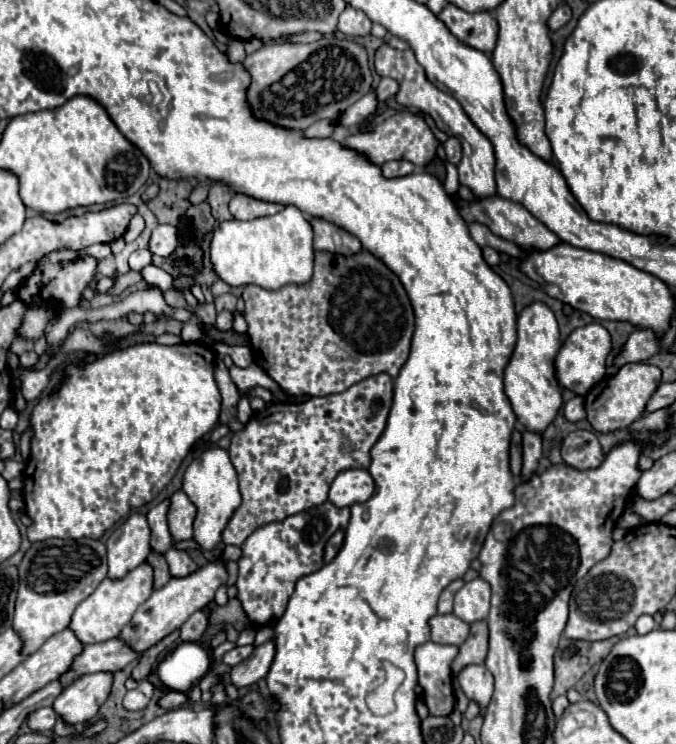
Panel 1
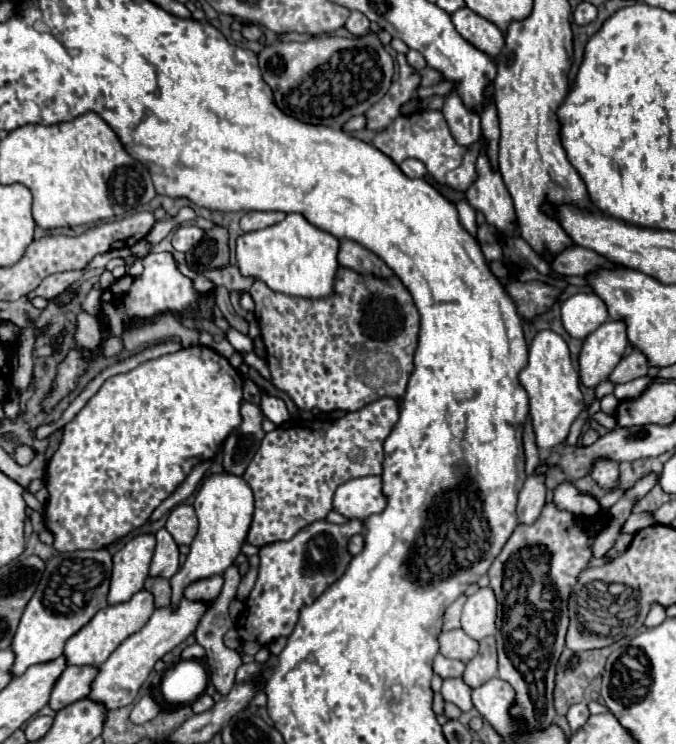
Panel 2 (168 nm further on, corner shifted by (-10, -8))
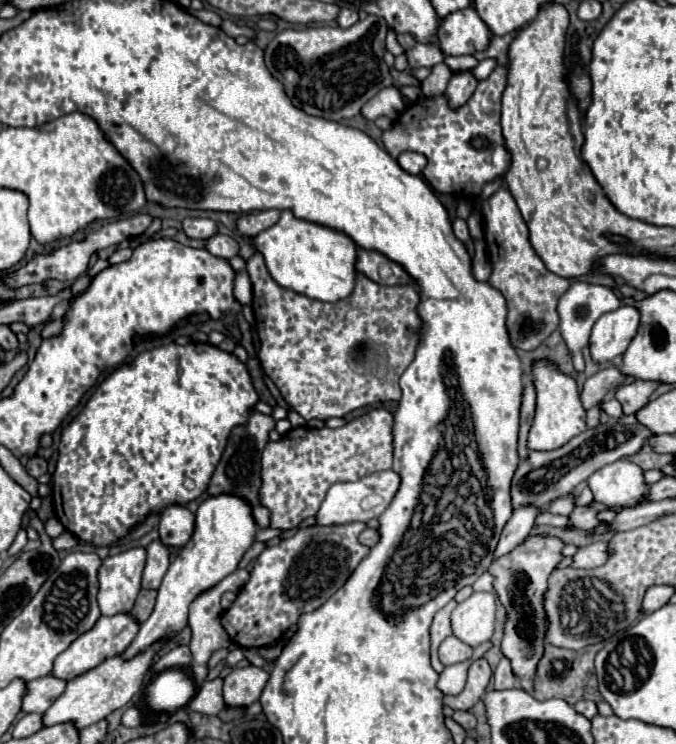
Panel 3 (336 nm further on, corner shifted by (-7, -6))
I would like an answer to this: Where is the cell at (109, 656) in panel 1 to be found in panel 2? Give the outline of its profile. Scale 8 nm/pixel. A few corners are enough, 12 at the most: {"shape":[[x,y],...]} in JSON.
{"shape":[[66,667],[56,679],[50,707],[84,699],[96,667]]}

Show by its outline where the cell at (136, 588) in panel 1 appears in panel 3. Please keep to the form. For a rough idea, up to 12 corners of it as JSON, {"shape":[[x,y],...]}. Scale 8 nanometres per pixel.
{"shape":[[131,613],[99,617],[57,655],[71,681],[125,651],[139,631]]}

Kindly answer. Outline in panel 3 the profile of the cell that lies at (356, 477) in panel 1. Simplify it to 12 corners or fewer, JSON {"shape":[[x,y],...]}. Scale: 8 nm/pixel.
{"shape":[[395,471],[331,485],[317,525],[379,517],[399,489]]}

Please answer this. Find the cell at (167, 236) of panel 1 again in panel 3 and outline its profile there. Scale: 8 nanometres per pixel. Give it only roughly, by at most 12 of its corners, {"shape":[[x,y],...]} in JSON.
{"shape":[[183,219],[189,239],[209,239],[217,233],[211,219]]}

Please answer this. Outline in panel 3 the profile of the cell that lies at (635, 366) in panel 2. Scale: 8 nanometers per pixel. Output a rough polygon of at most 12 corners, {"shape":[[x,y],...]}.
{"shape":[[607,367],[585,381],[585,409],[601,403],[627,377],[619,367]]}

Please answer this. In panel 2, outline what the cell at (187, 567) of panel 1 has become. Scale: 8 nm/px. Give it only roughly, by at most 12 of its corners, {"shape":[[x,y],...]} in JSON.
{"shape":[[210,577],[192,583],[184,597],[188,601],[214,603],[224,579]]}

